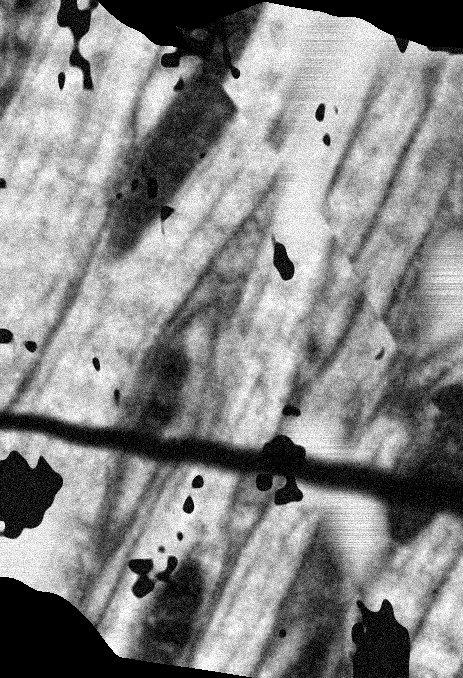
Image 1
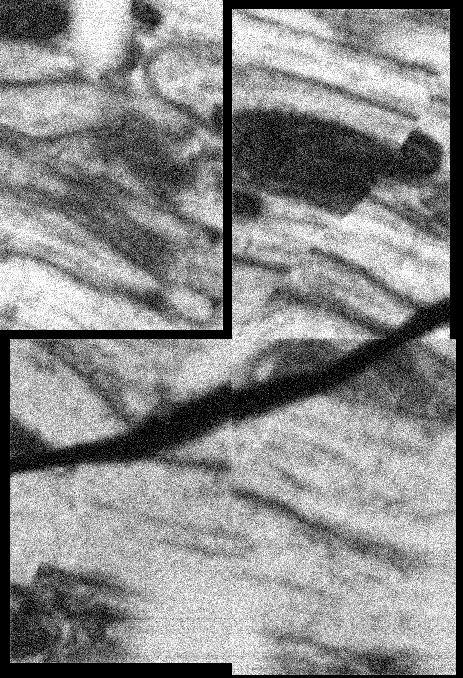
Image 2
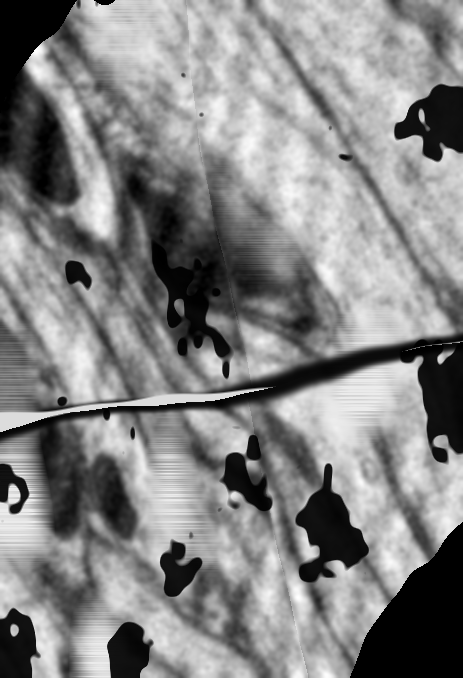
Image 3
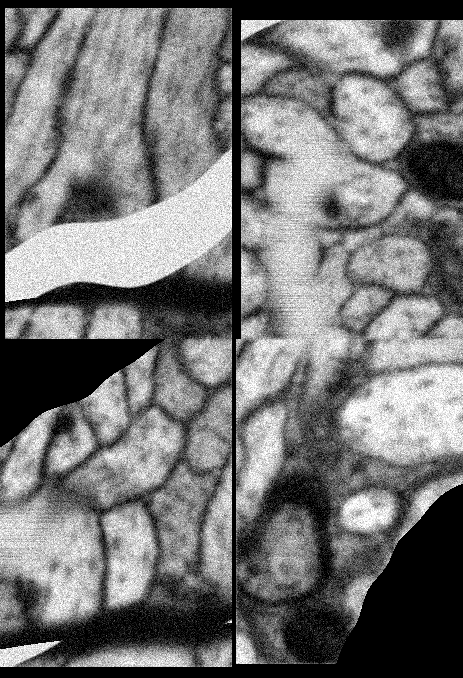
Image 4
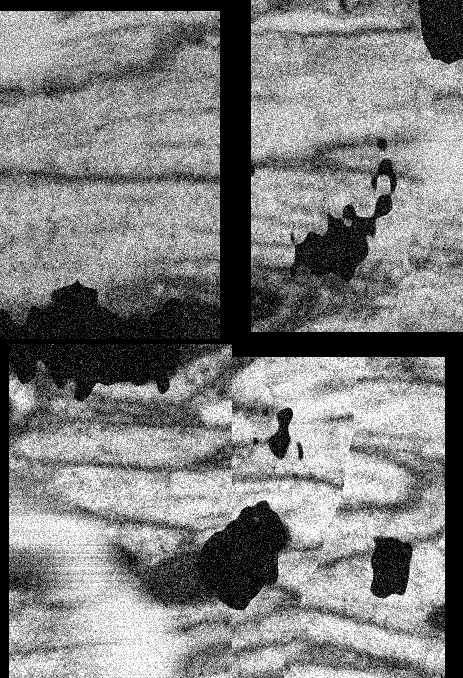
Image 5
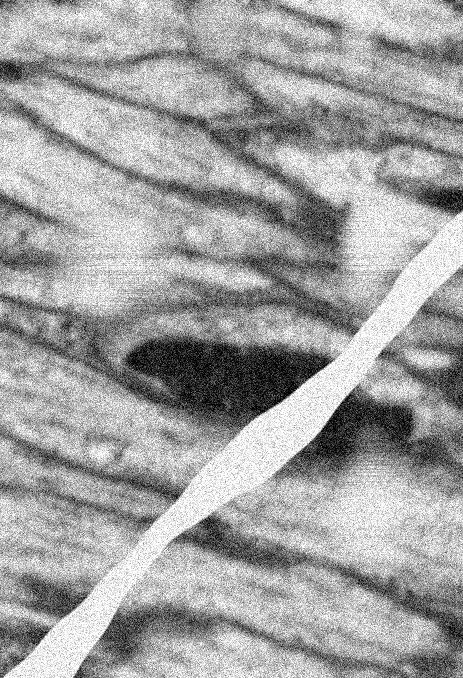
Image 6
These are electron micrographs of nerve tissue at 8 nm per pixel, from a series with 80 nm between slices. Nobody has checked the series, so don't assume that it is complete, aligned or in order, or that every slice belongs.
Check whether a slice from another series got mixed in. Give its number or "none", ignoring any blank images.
4

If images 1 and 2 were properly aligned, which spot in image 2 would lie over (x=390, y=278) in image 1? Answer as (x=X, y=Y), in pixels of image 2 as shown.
(x=130, y=203)

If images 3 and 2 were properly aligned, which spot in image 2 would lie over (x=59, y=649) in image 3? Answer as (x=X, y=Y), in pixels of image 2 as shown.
(x=162, y=25)

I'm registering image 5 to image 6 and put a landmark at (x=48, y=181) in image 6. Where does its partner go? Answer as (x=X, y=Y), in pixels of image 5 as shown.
(x=388, y=408)

